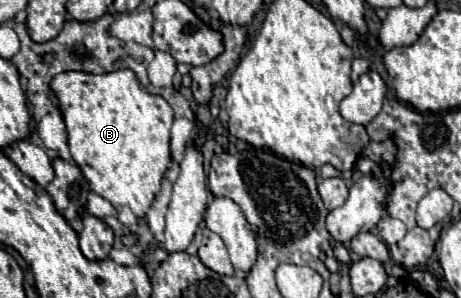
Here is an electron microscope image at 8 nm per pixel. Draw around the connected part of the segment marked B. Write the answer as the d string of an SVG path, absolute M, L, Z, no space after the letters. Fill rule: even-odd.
M114 70L106 74L62 72L50 82L50 90L58 100L62 120L68 130L68 148L74 164L86 176L90 188L106 198L114 208L128 206L138 218L144 218L150 204L160 194L162 180L172 166L170 126L174 112L162 96L152 96L138 84L132 70Z

